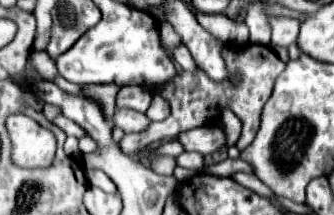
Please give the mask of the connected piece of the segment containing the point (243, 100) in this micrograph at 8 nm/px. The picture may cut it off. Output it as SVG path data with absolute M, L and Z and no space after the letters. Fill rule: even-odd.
M249 43L245 47L225 45L223 47L223 57L225 57L227 69L231 71L231 77L229 77L227 83L211 83L211 81L207 81L207 77L203 75L201 69L197 69L197 73L187 73L187 71L179 73L167 87L161 89L163 97L171 105L169 119L165 119L161 123L151 123L151 127L147 131L143 131L143 135L125 135L123 141L121 141L121 149L125 153L137 153L139 149L143 149L149 143L159 141L163 137L175 137L175 135L179 135L179 133L183 133L187 129L213 123L215 117L219 119L223 107L231 107L231 111L243 123L241 135L236 143L237 148L243 151L249 146L249 143L255 139L255 135L259 131L263 105L271 97L273 83L283 73L285 63L275 55L273 49L269 49L265 45L255 45L255 43ZM237 71L243 75L243 81L239 85L233 85L233 77L235 77Z

